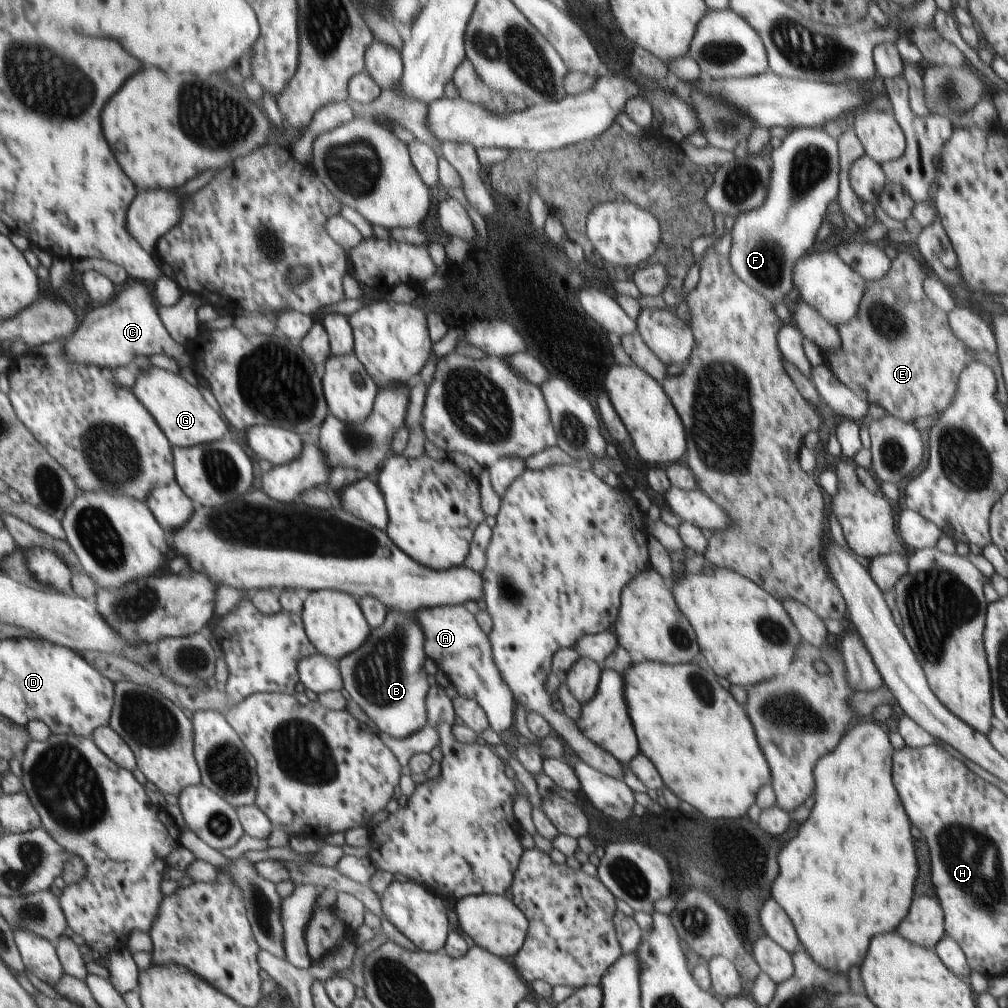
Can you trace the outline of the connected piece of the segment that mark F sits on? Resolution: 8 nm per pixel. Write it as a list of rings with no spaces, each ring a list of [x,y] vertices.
[[[822,128],[789,130],[781,146],[772,149],[770,160],[771,181],[763,203],[758,208],[739,214],[731,229],[731,250],[729,258],[734,272],[754,290],[761,292],[768,300],[782,301],[792,290],[792,270],[804,254],[814,246],[818,228],[824,220],[828,204],[838,196],[838,146],[832,136],[824,136]]]

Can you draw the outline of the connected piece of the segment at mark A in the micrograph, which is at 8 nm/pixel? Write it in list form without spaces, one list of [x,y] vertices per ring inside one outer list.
[[[464,605],[420,609],[415,618],[425,632],[426,656],[445,672],[459,696],[476,701],[484,709],[490,728],[499,736],[508,730],[514,724],[513,692],[495,663],[493,646],[484,630],[480,630],[477,618]]]

